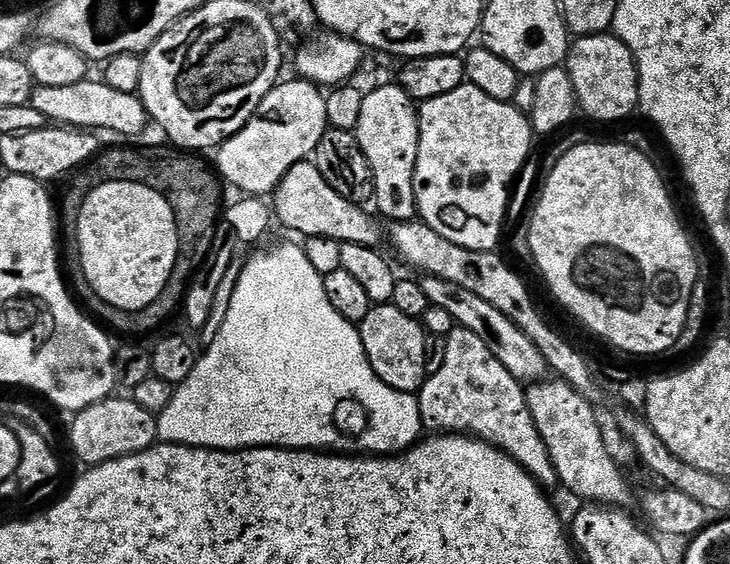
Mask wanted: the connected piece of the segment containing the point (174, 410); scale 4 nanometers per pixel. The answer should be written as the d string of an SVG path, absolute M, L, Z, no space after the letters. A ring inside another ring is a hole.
M280 244L269 252L260 252L247 265L240 269L238 286L234 286L234 294L230 298L230 310L226 310L226 322L222 322L222 330L218 330L218 338L203 349L202 355L197 359L194 370L190 370L190 378L186 382L175 385L170 406L162 410L156 421L156 435L166 444L185 444L191 448L214 448L221 452L234 452L242 448L259 448L261 450L269 446L282 448L295 448L297 450L323 450L328 444L356 444L360 440L360 424L364 424L364 436L376 444L376 448L388 448L388 440L384 436L392 436L392 453L396 454L396 440L410 448L417 443L422 436L422 425L420 423L420 401L415 395L405 394L386 386L378 374L370 366L366 358L366 350L362 346L362 338L357 325L350 323L334 306L330 306L330 298L326 298L324 289L324 277L310 266L310 258L306 258L303 247L297 244ZM348 400L352 400L352 424L356 428L340 428L336 420L340 416L348 416L344 408L348 408Z

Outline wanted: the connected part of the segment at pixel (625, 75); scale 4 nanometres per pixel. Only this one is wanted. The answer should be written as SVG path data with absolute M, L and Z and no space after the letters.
M614 34L598 36L581 36L571 41L568 49L566 67L570 82L574 82L574 94L579 111L592 120L624 120L640 103L640 75L636 69L636 60L632 52Z

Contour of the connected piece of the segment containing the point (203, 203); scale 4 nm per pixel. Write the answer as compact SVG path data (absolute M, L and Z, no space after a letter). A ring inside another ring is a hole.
M175 146L167 147L105 147L83 171L71 177L72 185L69 186L68 193L64 196L64 216L62 212L58 220L59 227L62 229L62 264L66 269L66 280L71 291L93 317L103 321L113 333L121 332L124 336L144 336L147 332L162 327L175 312L177 315L181 311L184 294L188 291L192 277L202 266L206 254L210 254L210 246L214 246L216 226L222 220L222 204L220 208L222 180L214 171L213 165L209 161L208 165L200 157L203 155L193 154L191 151L181 150ZM106 182L138 182L142 186L150 186L150 190L158 190L158 194L162 194L162 198L166 198L166 202L170 202L170 210L174 210L174 218L178 226L176 265L170 274L170 282L166 282L166 290L162 290L162 294L158 294L158 298L154 298L154 302L150 302L150 306L146 306L142 310L133 312L118 310L114 306L102 302L102 298L98 298L98 294L94 294L90 282L86 282L86 274L82 270L80 247L76 241L78 214L82 210L82 202L86 202L92 189L102 186Z

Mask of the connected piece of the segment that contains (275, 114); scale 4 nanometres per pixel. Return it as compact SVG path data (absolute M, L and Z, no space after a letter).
M303 78L295 79L277 83L270 94L262 98L250 122L220 145L215 153L214 164L219 175L240 191L237 193L252 198L267 197L267 192L268 195L275 193L284 175L295 164L307 161L328 131L330 125L326 118L325 93Z

